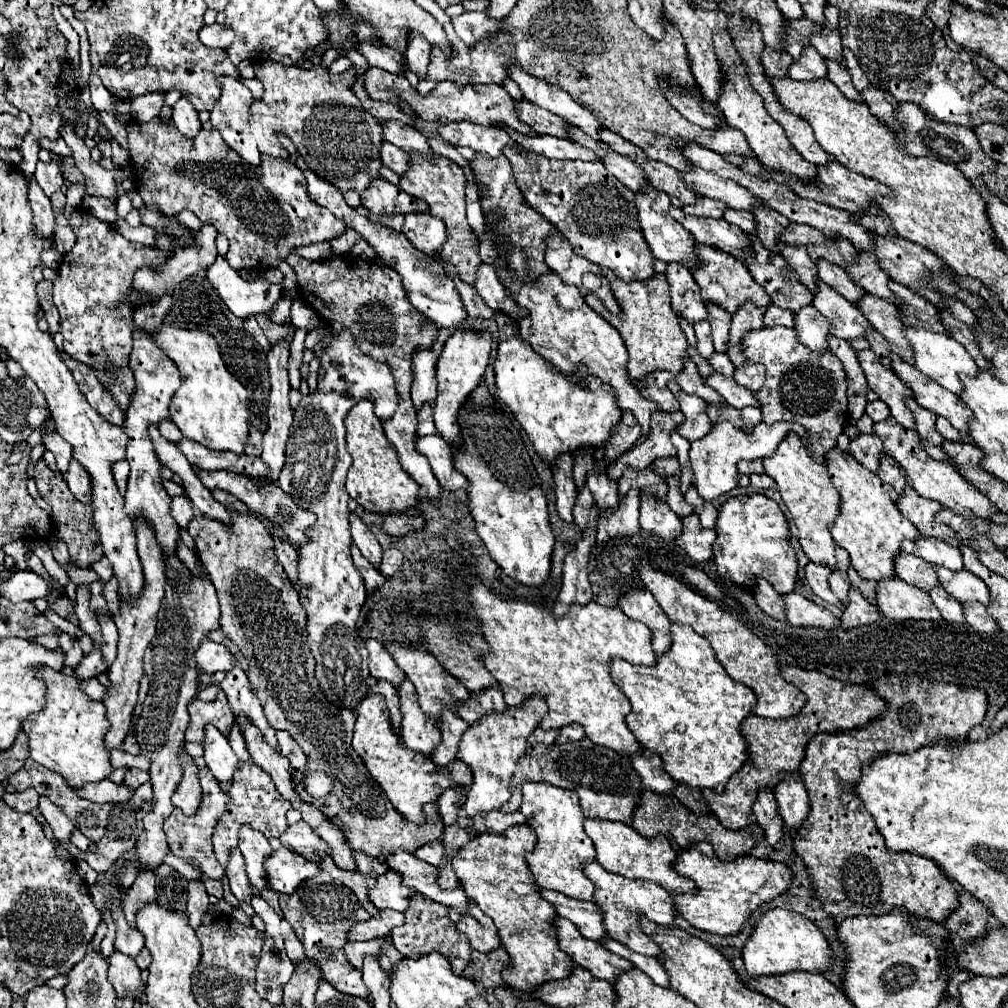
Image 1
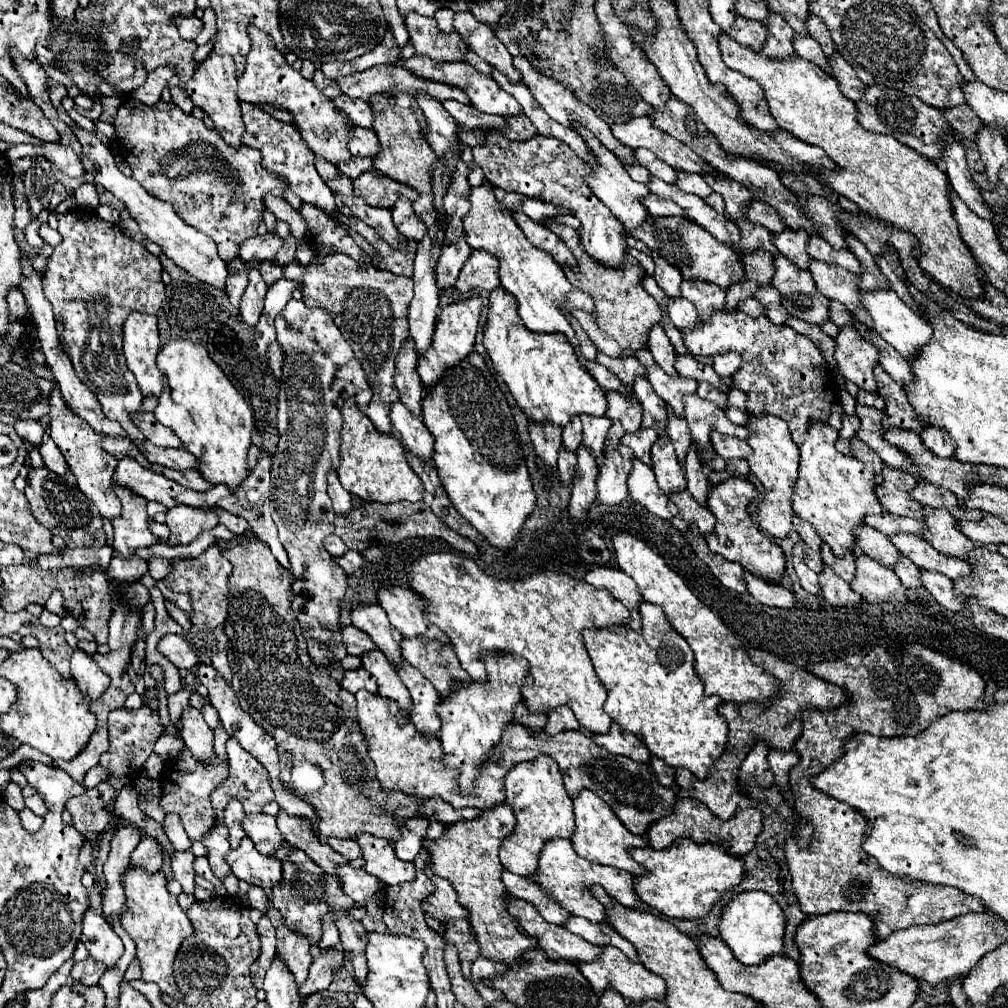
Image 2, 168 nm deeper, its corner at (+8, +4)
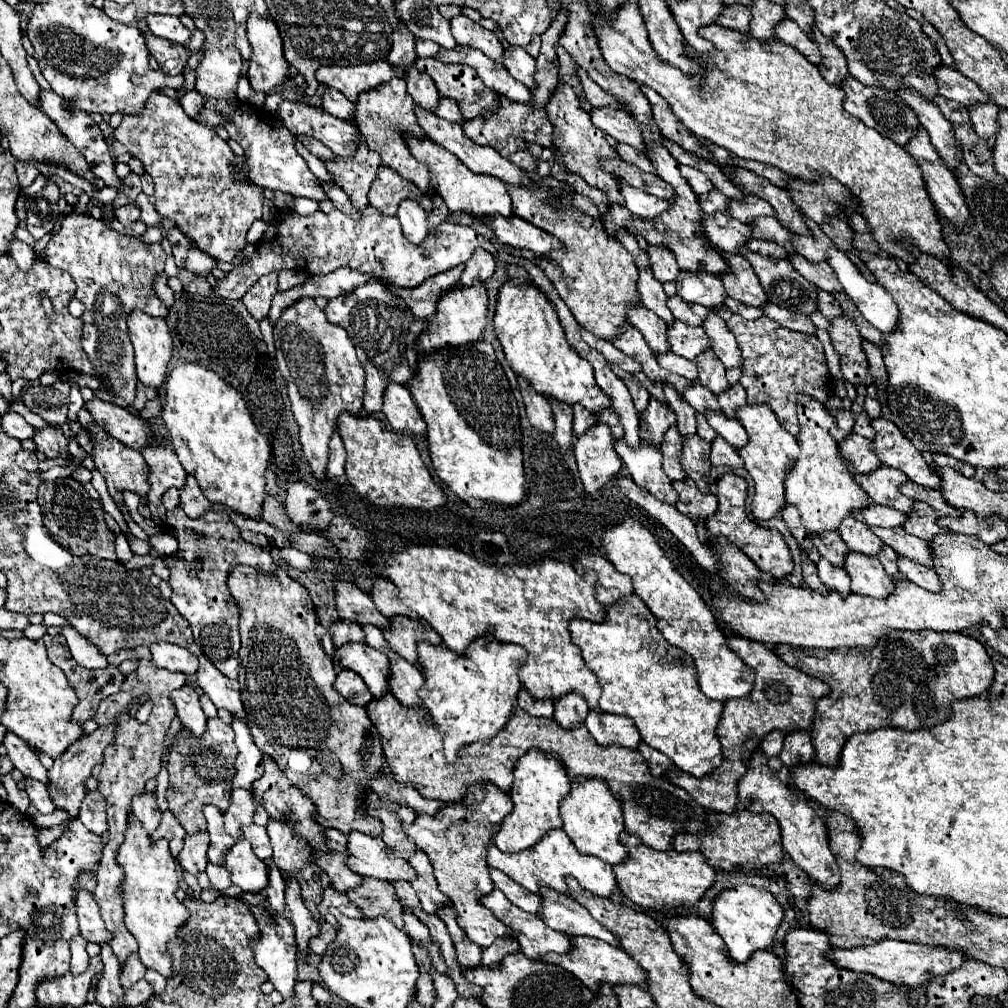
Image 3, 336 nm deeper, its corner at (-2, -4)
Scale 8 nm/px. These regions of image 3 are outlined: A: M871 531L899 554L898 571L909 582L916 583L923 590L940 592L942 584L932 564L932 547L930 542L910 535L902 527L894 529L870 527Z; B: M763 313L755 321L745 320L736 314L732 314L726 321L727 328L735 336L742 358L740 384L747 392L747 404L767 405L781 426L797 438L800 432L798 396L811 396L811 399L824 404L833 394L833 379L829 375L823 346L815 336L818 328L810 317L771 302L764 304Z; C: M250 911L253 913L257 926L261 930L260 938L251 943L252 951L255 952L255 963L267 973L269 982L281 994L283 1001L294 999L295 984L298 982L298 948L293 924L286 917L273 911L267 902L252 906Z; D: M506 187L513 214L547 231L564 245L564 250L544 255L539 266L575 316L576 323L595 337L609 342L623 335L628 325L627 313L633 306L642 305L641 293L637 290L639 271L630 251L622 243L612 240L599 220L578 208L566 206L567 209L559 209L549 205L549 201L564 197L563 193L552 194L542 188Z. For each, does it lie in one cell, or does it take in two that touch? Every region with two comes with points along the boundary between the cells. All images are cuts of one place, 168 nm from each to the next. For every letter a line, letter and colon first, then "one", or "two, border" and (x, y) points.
A: two, border (899, 556), (906, 556), (920, 564), (932, 567)
B: two, border (764, 314), (786, 328), (814, 336)
C: one
D: one

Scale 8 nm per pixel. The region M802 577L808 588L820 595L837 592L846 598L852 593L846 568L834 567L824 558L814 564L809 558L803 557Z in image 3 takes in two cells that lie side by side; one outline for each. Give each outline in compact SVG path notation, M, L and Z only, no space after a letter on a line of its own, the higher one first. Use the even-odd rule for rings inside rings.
M803 557L802 560L802 577L808 588L815 591L815 593L820 595L828 595L830 593L827 587L819 580L816 564L807 557Z
M821 558L816 566L819 580L827 587L829 592L837 592L844 598L851 595L850 577L846 568L834 567L824 558Z

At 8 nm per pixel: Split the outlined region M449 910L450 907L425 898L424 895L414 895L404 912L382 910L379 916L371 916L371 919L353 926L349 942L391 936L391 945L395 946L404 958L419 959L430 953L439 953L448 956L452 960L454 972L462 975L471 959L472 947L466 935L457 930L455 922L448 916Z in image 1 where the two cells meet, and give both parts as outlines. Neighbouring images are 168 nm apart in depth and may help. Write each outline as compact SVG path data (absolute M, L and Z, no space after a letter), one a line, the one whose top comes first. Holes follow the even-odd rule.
M414 895L409 907L404 911L404 924L391 931L391 945L407 959L419 959L430 953L448 956L452 960L454 972L462 975L471 959L472 947L466 935L457 930L455 922L448 916L449 910L450 907L425 898L424 895Z
M382 910L379 916L371 916L371 919L353 926L349 942L388 937L393 929L402 927L402 924L404 924L404 912Z

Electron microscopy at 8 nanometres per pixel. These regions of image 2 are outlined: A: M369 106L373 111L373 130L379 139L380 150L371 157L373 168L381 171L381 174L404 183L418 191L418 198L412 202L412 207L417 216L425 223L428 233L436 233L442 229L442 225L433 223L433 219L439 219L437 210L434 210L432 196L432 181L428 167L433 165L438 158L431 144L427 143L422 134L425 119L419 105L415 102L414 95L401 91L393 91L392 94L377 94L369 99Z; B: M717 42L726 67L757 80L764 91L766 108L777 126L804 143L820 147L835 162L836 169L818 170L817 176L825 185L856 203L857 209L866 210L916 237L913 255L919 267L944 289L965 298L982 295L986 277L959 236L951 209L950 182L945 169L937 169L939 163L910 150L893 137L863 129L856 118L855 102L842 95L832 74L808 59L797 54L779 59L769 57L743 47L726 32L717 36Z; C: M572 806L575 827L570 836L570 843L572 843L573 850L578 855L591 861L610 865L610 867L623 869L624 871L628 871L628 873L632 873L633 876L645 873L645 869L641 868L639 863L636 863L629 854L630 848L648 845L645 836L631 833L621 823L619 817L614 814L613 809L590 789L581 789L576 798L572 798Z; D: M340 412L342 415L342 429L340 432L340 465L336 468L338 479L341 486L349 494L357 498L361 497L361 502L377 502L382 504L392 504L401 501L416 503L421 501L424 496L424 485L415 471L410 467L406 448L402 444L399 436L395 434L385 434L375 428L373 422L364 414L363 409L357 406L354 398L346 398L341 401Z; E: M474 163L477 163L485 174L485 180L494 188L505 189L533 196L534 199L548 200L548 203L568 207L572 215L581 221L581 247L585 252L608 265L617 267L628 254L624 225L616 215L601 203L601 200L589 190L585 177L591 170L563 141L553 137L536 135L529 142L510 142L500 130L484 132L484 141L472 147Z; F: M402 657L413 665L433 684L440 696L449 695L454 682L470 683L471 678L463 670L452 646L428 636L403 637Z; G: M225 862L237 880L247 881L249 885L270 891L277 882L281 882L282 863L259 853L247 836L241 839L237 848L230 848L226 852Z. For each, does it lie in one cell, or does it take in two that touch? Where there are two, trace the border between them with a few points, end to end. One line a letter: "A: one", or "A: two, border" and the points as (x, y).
A: one
B: one
C: one
D: one
E: one
F: one
G: one

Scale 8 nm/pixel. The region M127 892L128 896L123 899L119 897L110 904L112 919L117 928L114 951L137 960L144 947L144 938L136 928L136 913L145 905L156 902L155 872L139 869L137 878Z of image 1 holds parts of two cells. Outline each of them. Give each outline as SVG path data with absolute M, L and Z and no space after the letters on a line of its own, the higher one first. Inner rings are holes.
M138 870L138 875L130 889L128 896L122 899L122 910L128 925L136 928L136 913L145 905L156 902L156 877L150 870Z
M119 897L110 904L110 912L115 922L116 937L114 951L121 952L126 958L137 960L144 947L143 934L128 925L122 910L122 899Z

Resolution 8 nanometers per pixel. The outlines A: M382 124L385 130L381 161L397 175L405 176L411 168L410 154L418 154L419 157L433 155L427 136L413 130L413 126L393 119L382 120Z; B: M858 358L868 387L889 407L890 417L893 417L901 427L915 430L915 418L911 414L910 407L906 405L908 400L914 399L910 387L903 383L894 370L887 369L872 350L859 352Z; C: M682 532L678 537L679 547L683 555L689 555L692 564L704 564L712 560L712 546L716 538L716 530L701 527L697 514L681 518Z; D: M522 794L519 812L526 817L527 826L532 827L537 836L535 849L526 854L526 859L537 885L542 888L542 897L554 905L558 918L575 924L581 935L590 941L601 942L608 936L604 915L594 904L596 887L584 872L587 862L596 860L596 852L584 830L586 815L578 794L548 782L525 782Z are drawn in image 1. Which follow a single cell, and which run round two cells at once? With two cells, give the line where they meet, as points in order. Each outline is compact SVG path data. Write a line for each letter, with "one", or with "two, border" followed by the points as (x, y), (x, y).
A: two, border (384, 141), (386, 140), (400, 147), (409, 154)
B: one
C: one
D: two, border (542, 889), (550, 888), (573, 898), (593, 903)

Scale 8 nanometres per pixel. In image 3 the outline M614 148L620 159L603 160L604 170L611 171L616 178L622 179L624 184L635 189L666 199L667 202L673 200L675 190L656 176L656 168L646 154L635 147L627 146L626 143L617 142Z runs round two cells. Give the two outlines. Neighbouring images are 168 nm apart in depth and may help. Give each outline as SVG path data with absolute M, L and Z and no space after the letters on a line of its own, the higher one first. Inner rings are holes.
M617 142L614 145L615 152L620 156L620 160L624 163L636 165L640 171L649 172L656 175L656 168L652 166L651 160L642 151L636 150L635 147L627 146L626 143Z
M620 159L603 160L602 164L604 170L611 171L616 178L622 179L624 184L635 189L666 199L667 202L673 200L676 195L675 190L672 190L672 186L668 186L667 182L649 172L640 171L636 165L624 163Z

